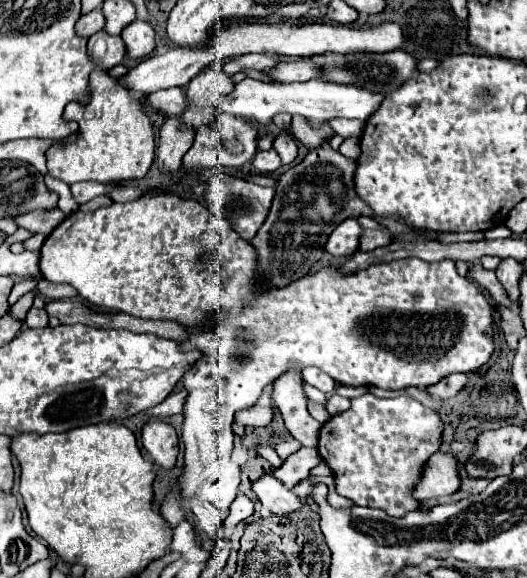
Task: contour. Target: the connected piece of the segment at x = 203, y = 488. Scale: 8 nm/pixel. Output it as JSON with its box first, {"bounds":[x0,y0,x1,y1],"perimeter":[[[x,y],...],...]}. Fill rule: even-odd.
{"bounds":[41,195,495,553],"perimeter":[[[157,195],[157,197],[143,197],[131,203],[115,203],[103,209],[97,209],[93,213],[83,213],[83,211],[75,211],[71,215],[65,217],[65,221],[53,229],[53,233],[47,237],[45,245],[41,247],[41,273],[45,279],[53,281],[53,283],[69,283],[73,285],[79,295],[99,307],[109,307],[109,309],[117,309],[135,317],[143,317],[143,319],[171,319],[171,321],[179,321],[185,327],[195,327],[199,325],[199,321],[203,317],[207,317],[207,311],[211,309],[221,309],[221,325],[215,329],[203,329],[197,331],[195,335],[191,335],[191,339],[183,341],[183,349],[199,349],[203,353],[203,359],[197,361],[193,365],[191,371],[185,373],[183,383],[185,389],[189,391],[189,397],[185,401],[185,421],[183,421],[183,443],[185,443],[185,469],[183,475],[179,479],[179,489],[183,489],[183,509],[187,511],[187,519],[189,523],[193,523],[197,527],[199,533],[199,541],[201,545],[213,553],[215,549],[215,541],[219,539],[219,531],[223,533],[223,522],[225,513],[233,502],[238,492],[238,486],[241,479],[241,468],[232,460],[233,451],[233,415],[239,409],[247,409],[251,407],[259,397],[265,385],[273,383],[281,373],[289,371],[289,369],[305,369],[305,367],[319,367],[321,371],[325,371],[327,375],[331,375],[337,383],[341,385],[351,385],[351,387],[359,387],[359,385],[367,385],[367,387],[381,387],[381,389],[403,389],[403,387],[429,387],[439,383],[443,377],[451,375],[451,373],[471,373],[479,367],[483,367],[493,351],[495,351],[495,343],[493,343],[493,307],[489,305],[489,301],[483,297],[483,293],[479,291],[479,287],[467,279],[461,277],[455,269],[455,263],[445,259],[439,263],[427,263],[421,259],[401,259],[401,261],[391,261],[391,263],[381,263],[381,265],[371,265],[369,269],[357,271],[353,275],[341,275],[337,271],[337,267],[327,267],[315,275],[307,275],[295,283],[289,283],[287,287],[281,289],[271,289],[271,291],[255,291],[255,249],[241,239],[223,217],[211,215],[207,211],[207,207],[203,207],[197,201],[185,201],[177,195]],[[219,249],[223,253],[223,259],[211,259],[209,251]]]}

